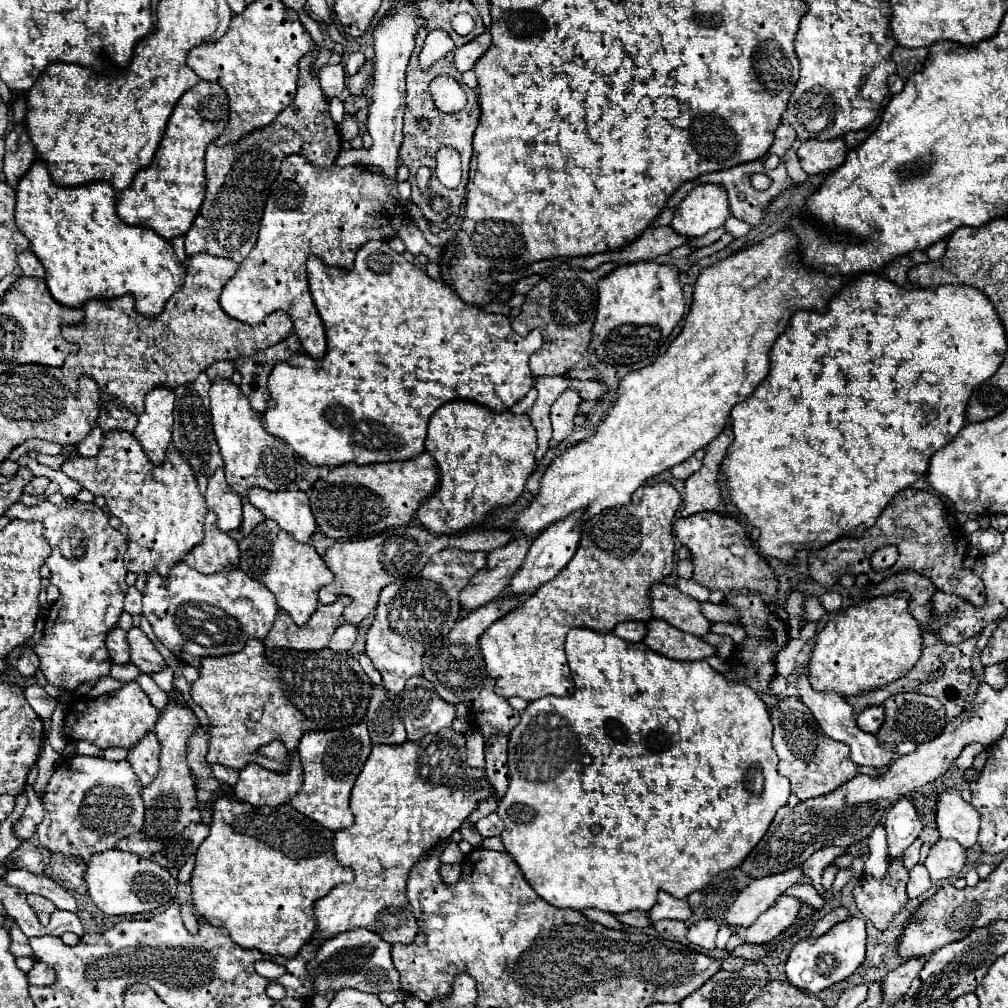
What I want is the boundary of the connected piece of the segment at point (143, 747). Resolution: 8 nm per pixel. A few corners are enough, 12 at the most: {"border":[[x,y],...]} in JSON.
{"border":[[155,733],[129,749],[143,787],[159,773],[159,743]]}

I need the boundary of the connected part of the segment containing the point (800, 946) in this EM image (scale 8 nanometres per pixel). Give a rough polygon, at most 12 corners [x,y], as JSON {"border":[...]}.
{"border":[[849,917],[787,957],[791,985],[819,993],[865,959],[865,921]]}

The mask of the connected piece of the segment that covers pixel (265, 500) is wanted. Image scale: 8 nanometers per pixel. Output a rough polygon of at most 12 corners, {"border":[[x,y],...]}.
{"border":[[255,487],[247,499],[299,543],[317,529],[303,491]]}

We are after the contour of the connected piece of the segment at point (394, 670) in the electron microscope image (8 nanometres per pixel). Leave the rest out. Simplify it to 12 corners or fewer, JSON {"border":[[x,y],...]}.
{"border":[[443,549],[387,585],[365,653],[383,687],[421,675],[425,645],[461,617],[485,553]]}

